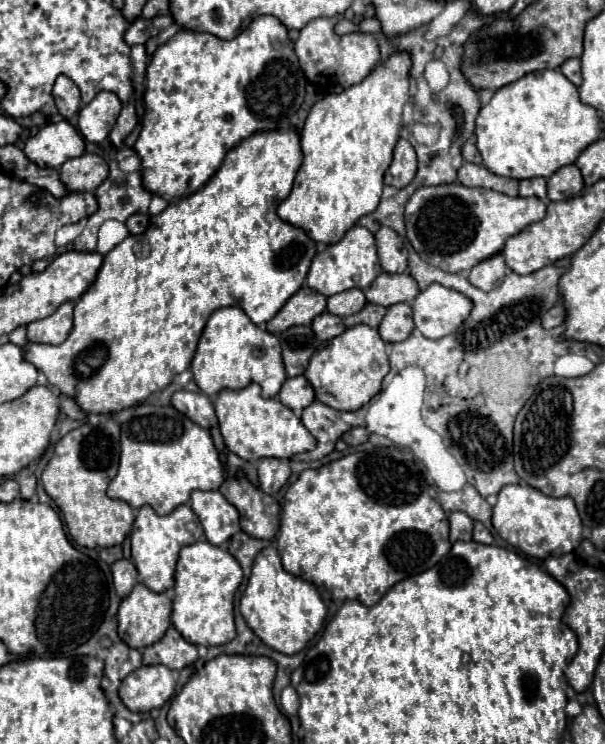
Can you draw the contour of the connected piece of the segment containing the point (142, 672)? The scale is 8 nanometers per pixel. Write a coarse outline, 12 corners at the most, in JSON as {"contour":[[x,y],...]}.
{"contour":[[167,666],[131,672],[119,696],[131,712],[161,708],[175,692]]}

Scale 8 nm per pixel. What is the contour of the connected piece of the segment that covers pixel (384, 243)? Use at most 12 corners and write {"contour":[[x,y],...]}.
{"contour":[[391,228],[375,234],[385,272],[407,270],[407,250]]}

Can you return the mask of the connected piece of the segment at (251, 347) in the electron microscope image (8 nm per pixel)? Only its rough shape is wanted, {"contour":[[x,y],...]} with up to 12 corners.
{"contour":[[237,306],[209,316],[191,362],[207,396],[287,378],[277,336]]}

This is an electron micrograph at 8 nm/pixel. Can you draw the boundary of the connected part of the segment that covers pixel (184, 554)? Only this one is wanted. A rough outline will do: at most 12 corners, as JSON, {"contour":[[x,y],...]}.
{"contour":[[209,542],[183,546],[173,626],[191,644],[235,638],[241,566]]}

